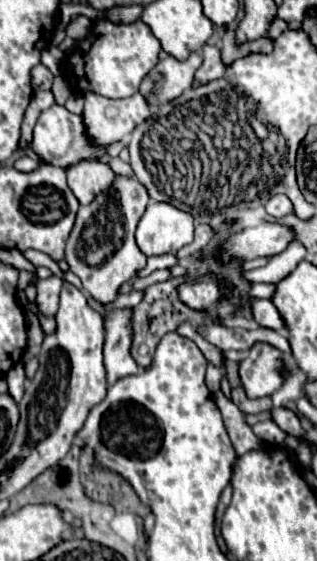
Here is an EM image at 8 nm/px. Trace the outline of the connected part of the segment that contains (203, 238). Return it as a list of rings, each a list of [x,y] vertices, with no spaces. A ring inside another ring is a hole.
[[[209,224],[195,226],[195,240],[191,244],[187,244],[185,248],[181,248],[177,252],[177,258],[187,258],[187,256],[193,256],[193,254],[201,252],[213,238],[215,238],[215,230]]]

